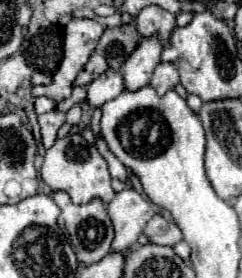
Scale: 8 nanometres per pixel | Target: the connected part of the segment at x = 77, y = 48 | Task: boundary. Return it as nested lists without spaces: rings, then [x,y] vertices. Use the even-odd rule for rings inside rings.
[[[70,19],[66,25],[64,39],[64,59],[54,75],[52,85],[36,85],[32,87],[32,97],[46,95],[54,101],[62,101],[72,93],[72,81],[84,63],[94,53],[94,47],[102,35],[104,27],[94,19]]]

